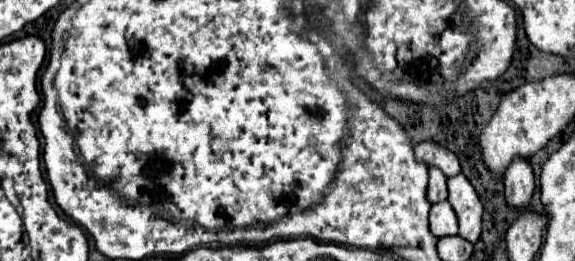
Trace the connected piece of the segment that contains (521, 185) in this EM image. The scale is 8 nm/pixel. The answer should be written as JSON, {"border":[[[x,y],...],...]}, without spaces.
{"border":[[[515,157],[505,169],[503,183],[505,183],[505,199],[509,199],[509,205],[517,209],[527,207],[535,193],[535,175],[529,159]]]}

